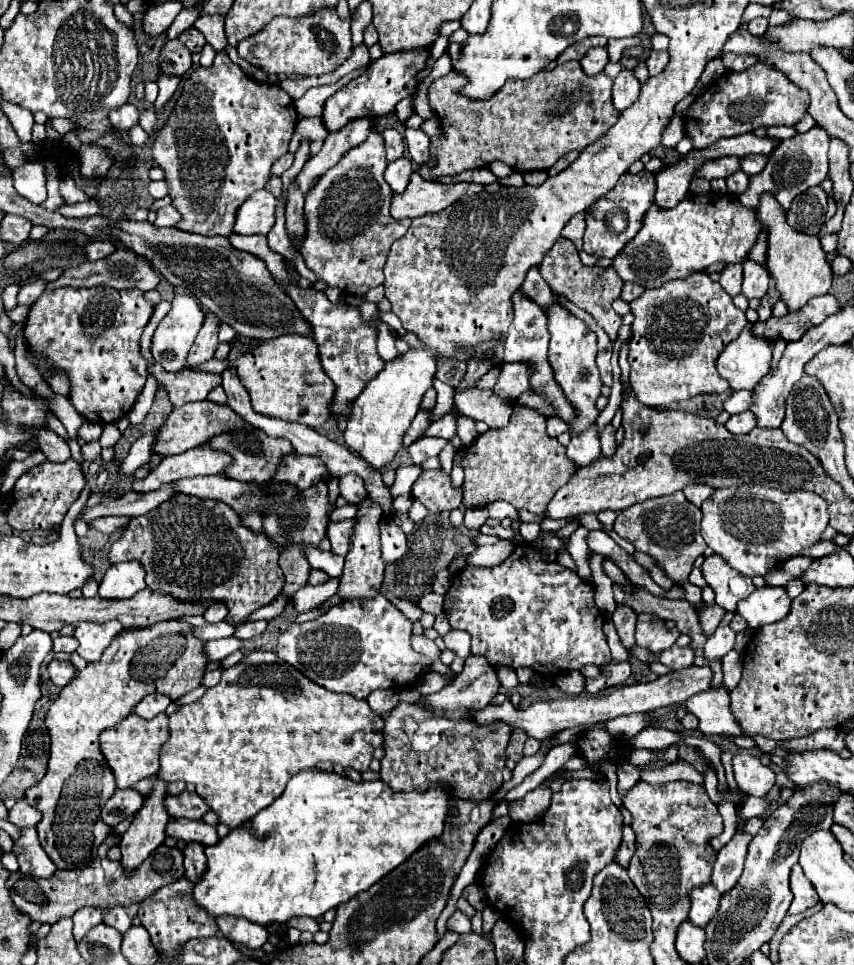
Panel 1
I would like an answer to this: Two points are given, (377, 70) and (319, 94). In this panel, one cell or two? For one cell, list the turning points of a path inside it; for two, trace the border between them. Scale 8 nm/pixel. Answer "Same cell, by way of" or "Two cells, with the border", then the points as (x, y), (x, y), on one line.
Two cells, with the border (321, 117), (326, 99), (332, 97), (344, 85), (348, 85), (350, 81), (358, 79), (368, 69), (367, 67)

